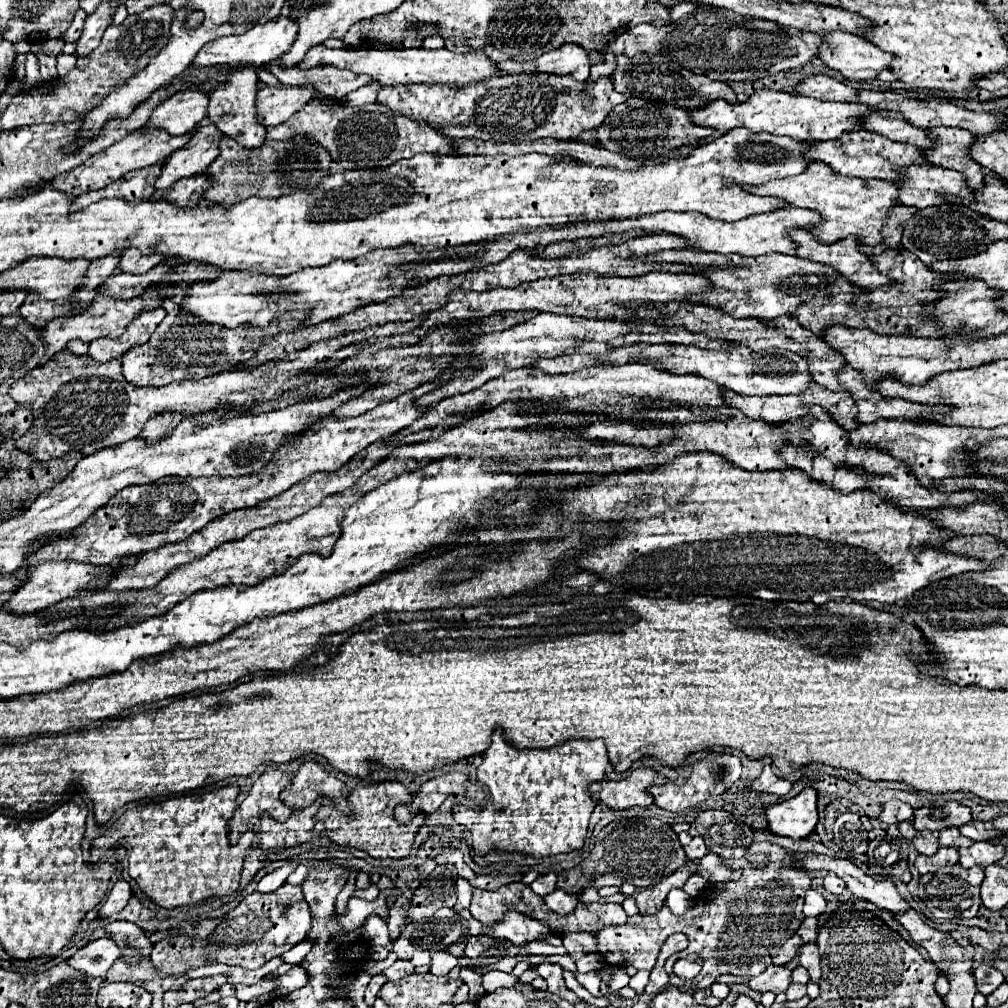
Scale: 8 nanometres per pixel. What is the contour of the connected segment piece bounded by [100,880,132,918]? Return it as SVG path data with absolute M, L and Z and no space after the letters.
M118 880L118 882L112 886L112 890L110 890L106 902L102 904L100 916L102 916L102 918L110 918L112 914L120 912L120 910L128 904L130 894L132 894L132 892L130 892L130 884L128 884L126 880Z

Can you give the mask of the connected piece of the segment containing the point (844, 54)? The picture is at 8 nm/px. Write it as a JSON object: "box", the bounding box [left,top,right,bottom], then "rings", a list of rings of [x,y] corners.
{"box":[820,32,896,80],"rings":[[[828,32],[824,40],[828,40],[828,44],[820,48],[822,62],[850,80],[876,78],[882,70],[890,68],[890,62],[896,58],[860,34]]]}

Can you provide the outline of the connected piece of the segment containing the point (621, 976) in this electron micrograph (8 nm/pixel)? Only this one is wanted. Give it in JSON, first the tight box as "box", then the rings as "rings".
{"box":[608,966,630,992],"rings":[[[614,966],[614,968],[612,968],[612,980],[608,982],[610,992],[618,992],[620,988],[628,986],[628,980],[630,980],[630,976],[628,976],[626,968],[624,968],[624,966]]]}

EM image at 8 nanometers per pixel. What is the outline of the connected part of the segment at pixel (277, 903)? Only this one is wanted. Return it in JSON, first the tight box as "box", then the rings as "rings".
{"box":[210,884,312,970],"rings":[[[282,884],[274,892],[252,892],[234,910],[230,910],[212,934],[214,956],[210,962],[234,964],[248,970],[260,968],[266,960],[280,956],[302,942],[312,926],[312,912],[304,900],[302,888]]]}

